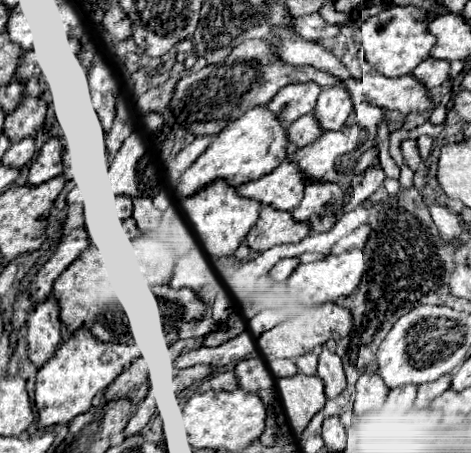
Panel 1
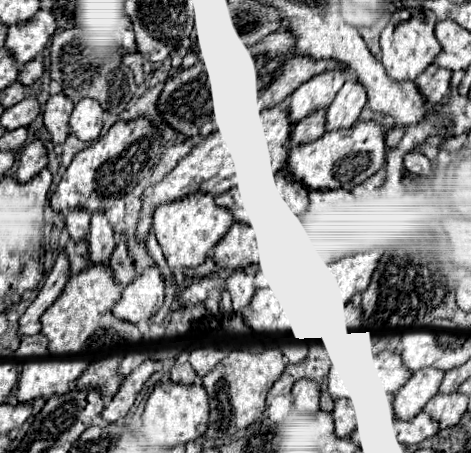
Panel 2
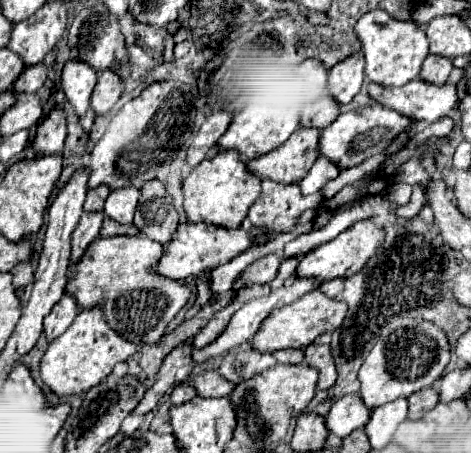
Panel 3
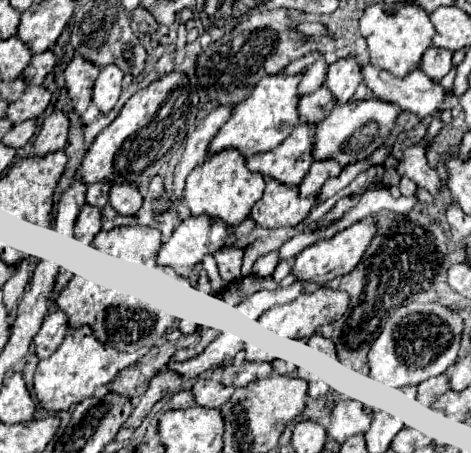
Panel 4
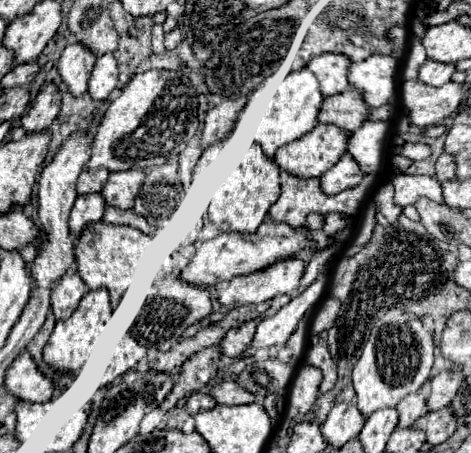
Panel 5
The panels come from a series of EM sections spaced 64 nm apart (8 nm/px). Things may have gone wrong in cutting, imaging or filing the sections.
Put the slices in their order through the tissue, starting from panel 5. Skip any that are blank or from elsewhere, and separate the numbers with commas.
5, 3, 4, 1, 2

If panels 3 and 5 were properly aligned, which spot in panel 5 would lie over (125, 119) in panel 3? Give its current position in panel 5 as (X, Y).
(120, 110)

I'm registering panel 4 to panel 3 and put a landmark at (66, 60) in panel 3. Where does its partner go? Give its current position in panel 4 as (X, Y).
(71, 50)

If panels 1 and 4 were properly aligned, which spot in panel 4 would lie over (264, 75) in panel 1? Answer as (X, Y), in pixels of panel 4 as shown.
(270, 51)

